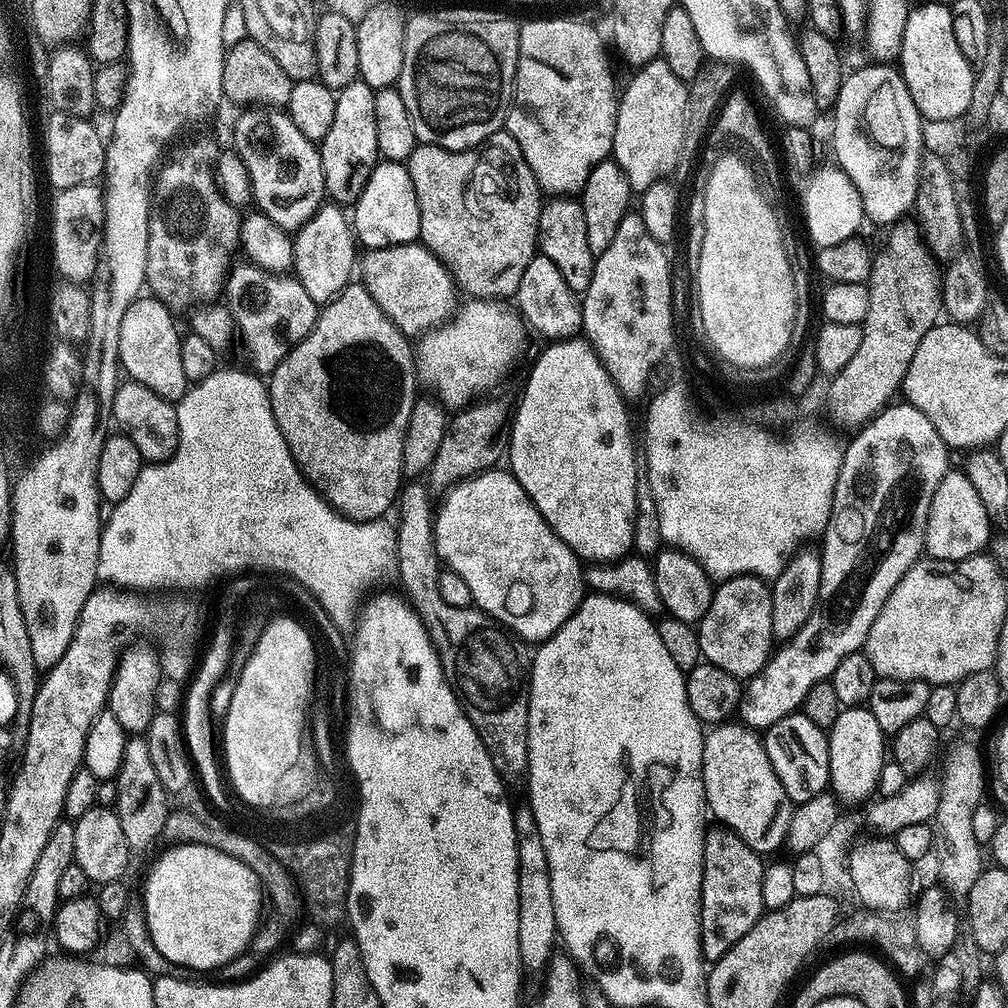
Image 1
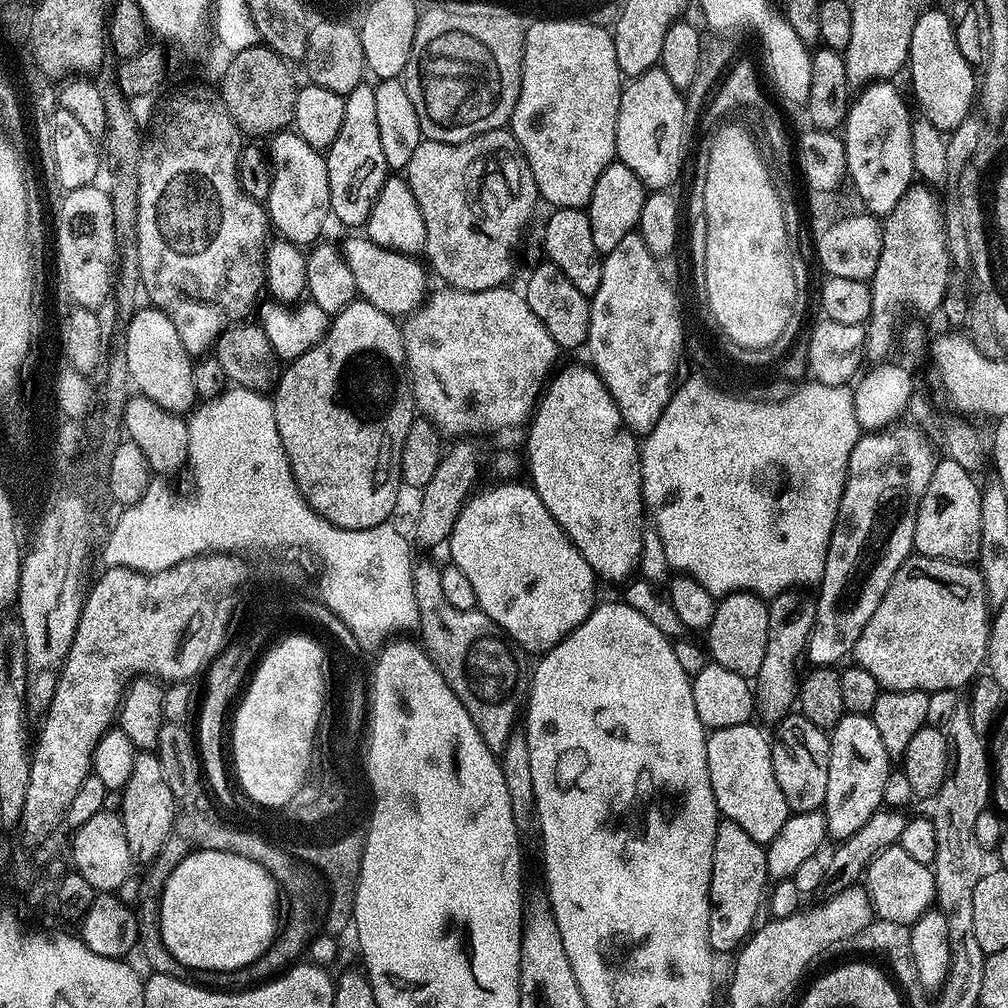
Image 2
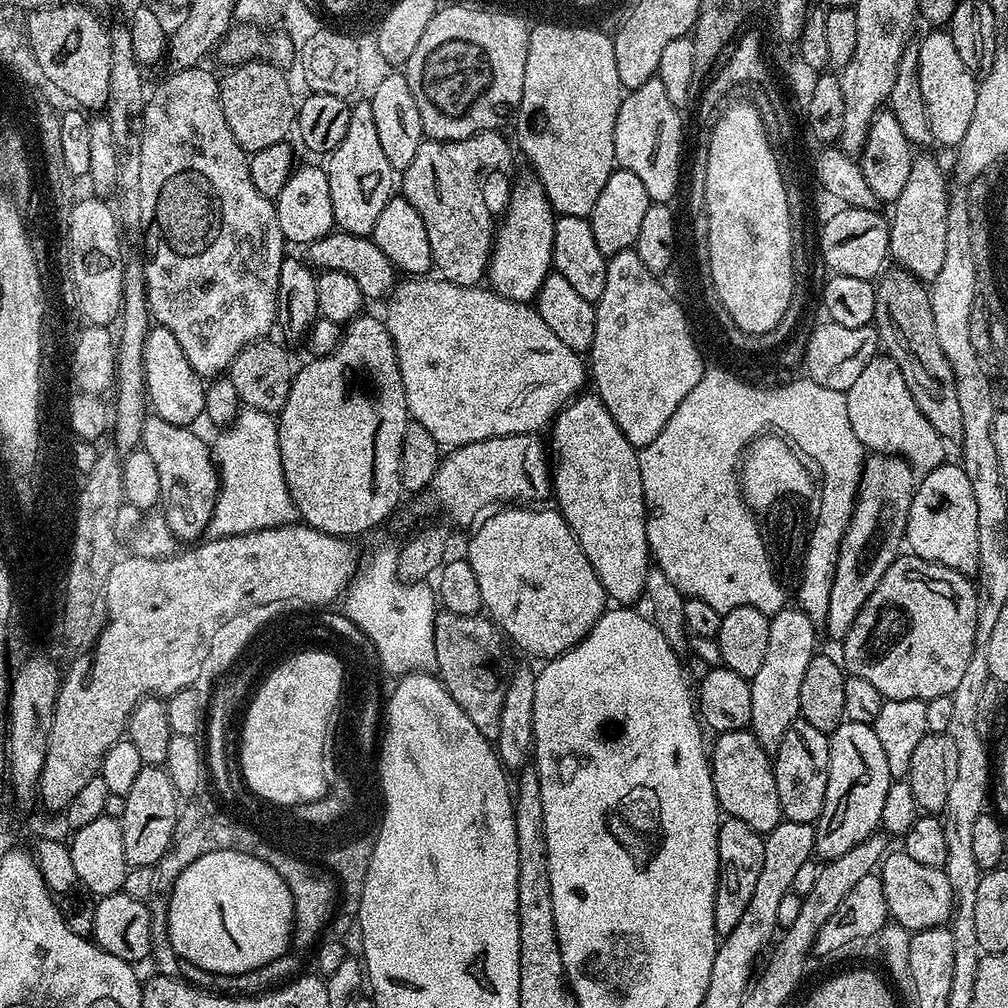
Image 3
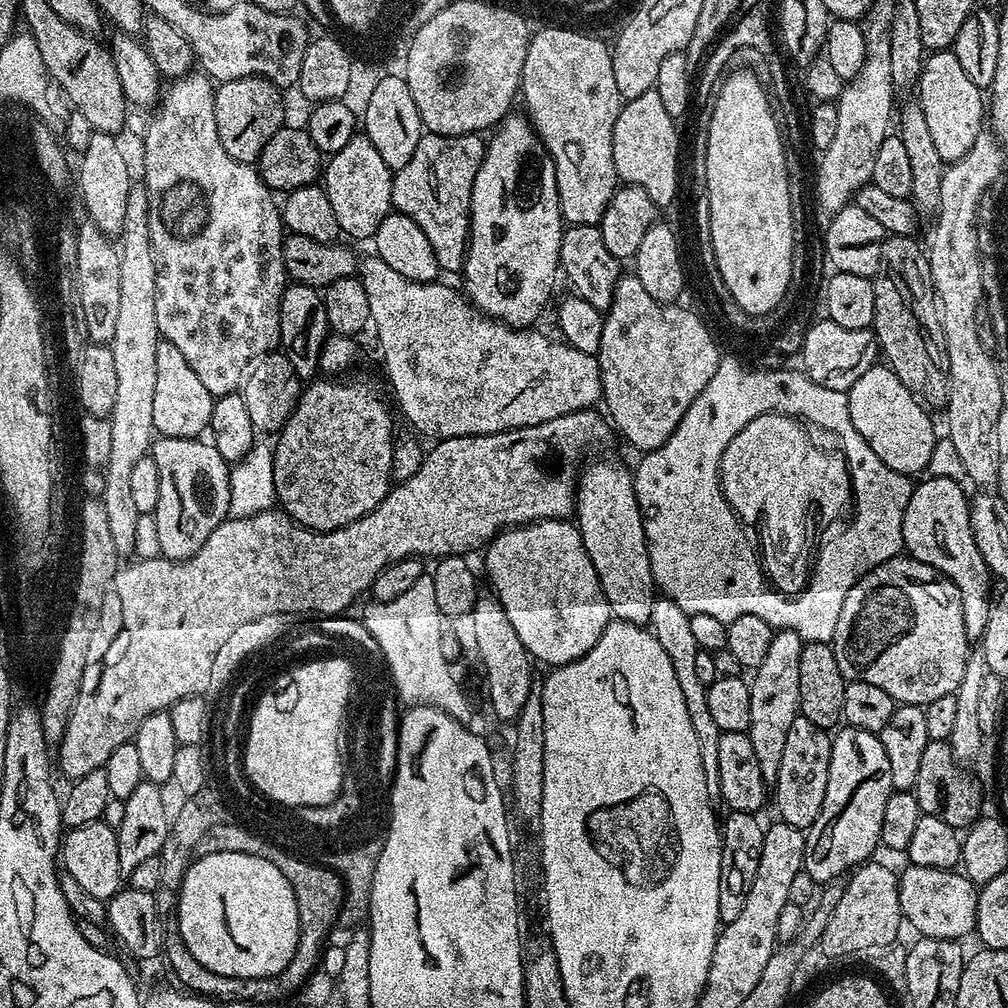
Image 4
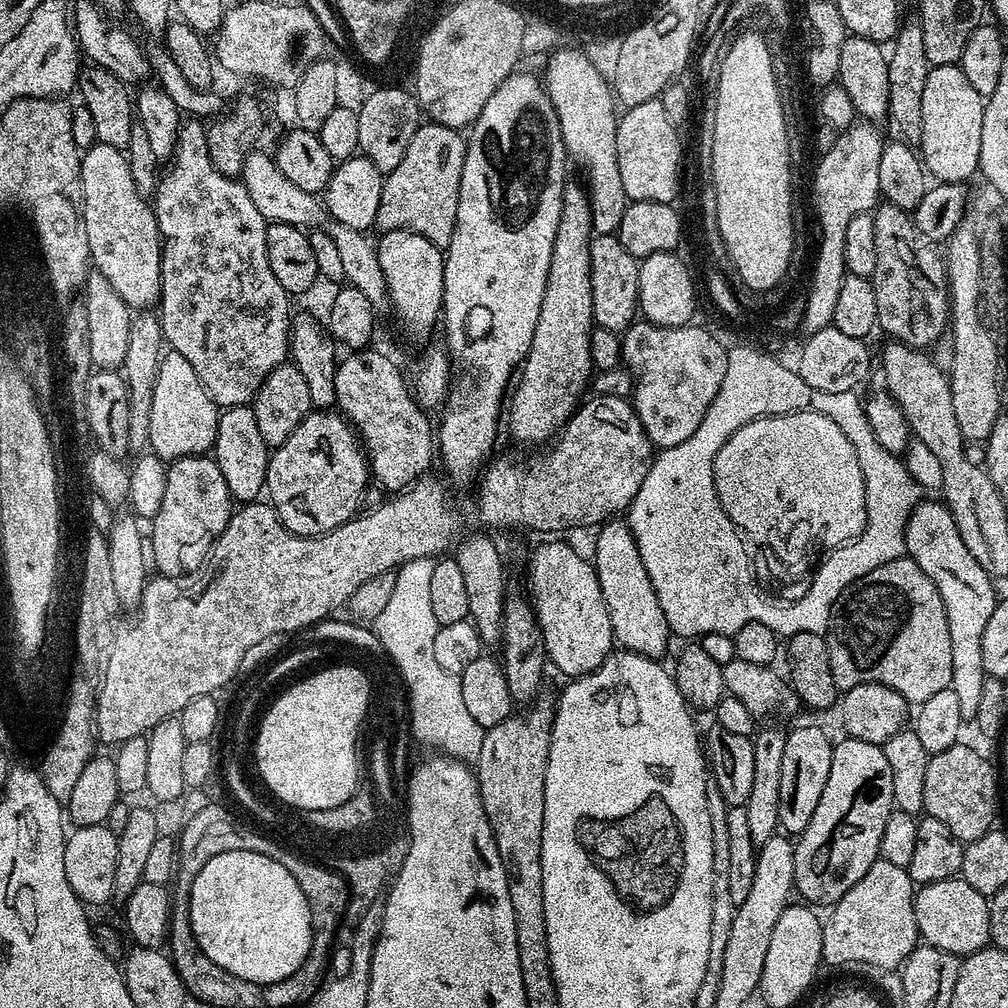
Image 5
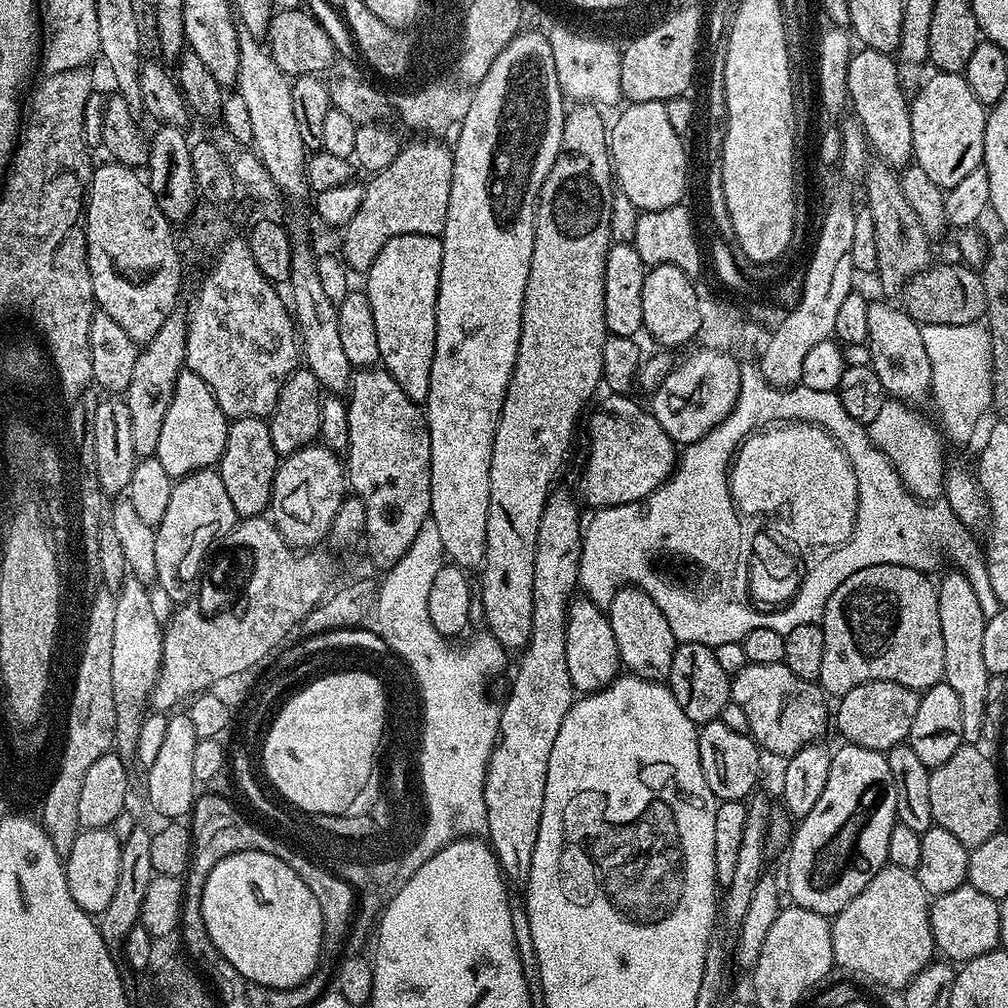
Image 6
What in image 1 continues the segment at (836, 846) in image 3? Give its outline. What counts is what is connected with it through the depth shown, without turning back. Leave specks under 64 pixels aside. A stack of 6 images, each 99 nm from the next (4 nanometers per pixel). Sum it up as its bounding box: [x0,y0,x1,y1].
[827,706,886,800]

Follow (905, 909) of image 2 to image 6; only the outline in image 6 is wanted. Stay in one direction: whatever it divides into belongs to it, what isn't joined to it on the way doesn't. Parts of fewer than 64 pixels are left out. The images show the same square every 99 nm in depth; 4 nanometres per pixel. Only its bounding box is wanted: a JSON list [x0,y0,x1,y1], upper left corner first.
[930,882,1000,962]

